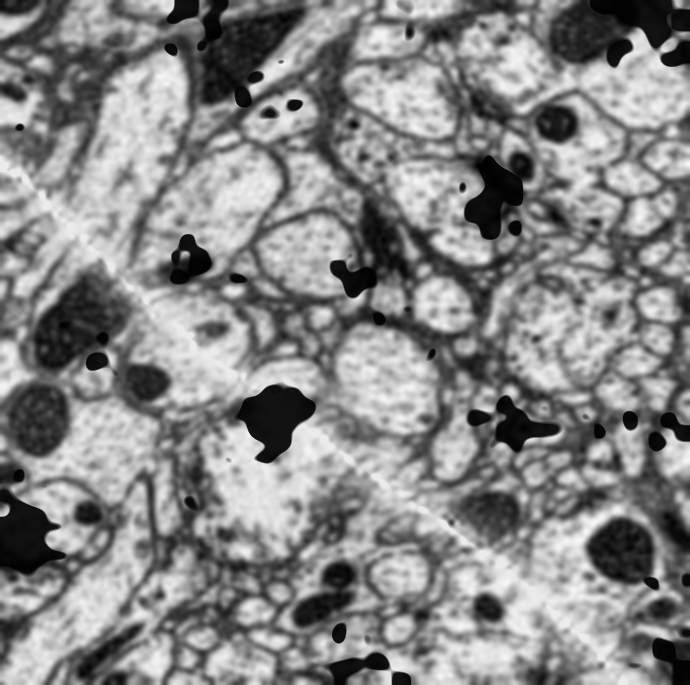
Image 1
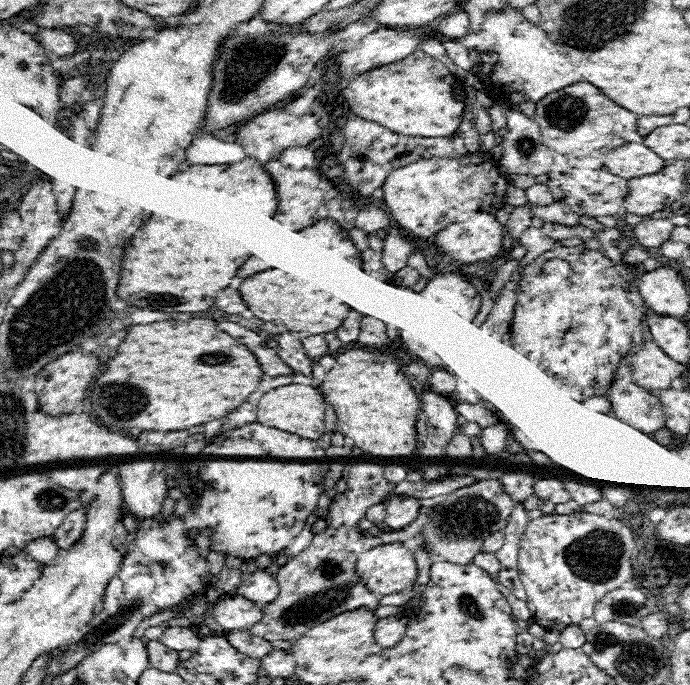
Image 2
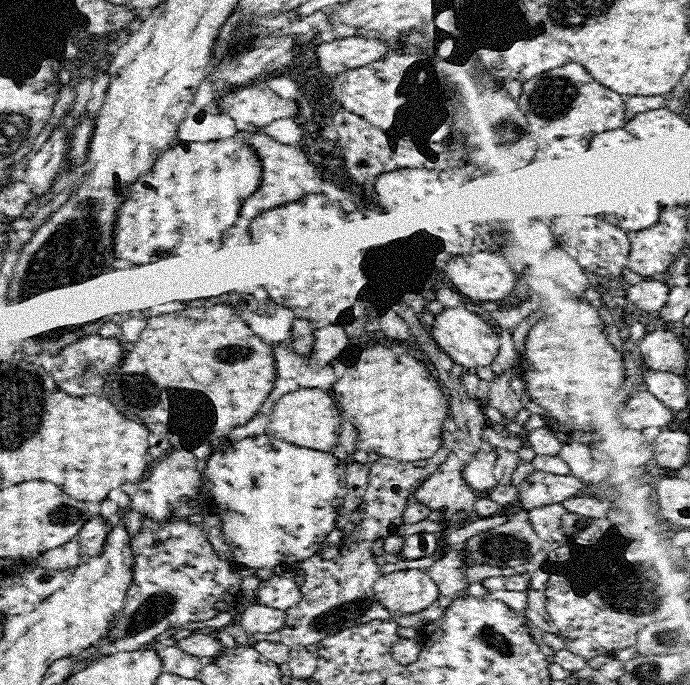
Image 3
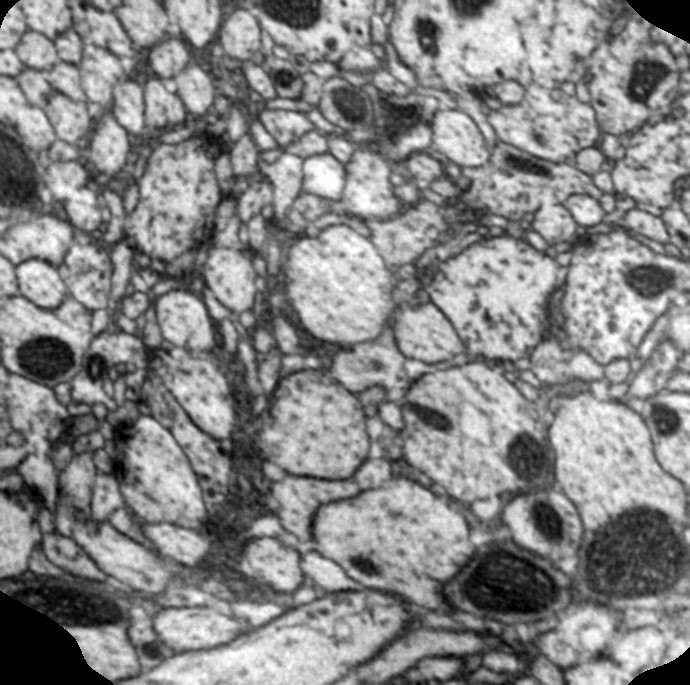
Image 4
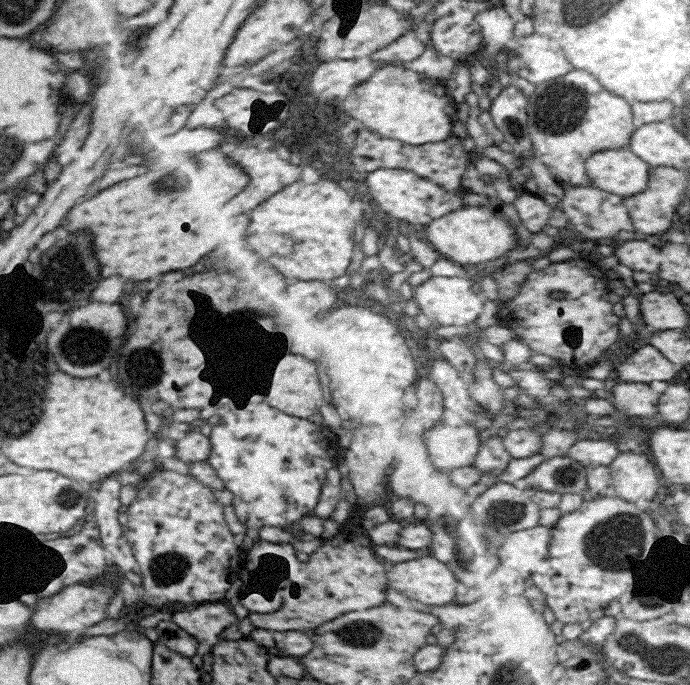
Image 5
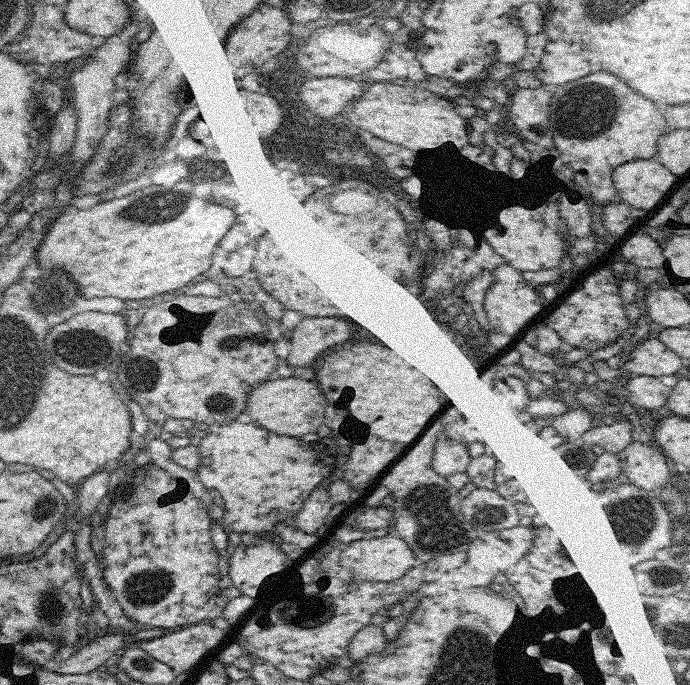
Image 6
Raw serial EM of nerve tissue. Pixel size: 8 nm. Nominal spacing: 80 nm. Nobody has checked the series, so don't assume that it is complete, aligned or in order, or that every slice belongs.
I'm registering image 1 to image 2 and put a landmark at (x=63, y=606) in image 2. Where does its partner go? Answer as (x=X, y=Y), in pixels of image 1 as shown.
(x=91, y=610)

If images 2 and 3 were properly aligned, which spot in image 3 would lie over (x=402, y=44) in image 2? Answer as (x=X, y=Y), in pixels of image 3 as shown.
(x=390, y=47)

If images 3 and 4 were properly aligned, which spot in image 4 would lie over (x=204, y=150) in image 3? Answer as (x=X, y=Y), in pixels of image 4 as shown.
(x=335, y=557)

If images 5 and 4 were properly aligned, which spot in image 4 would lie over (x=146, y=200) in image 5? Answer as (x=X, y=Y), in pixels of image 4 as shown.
(x=403, y=573)

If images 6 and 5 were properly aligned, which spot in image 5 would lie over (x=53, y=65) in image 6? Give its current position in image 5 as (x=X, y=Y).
(x=78, y=53)

